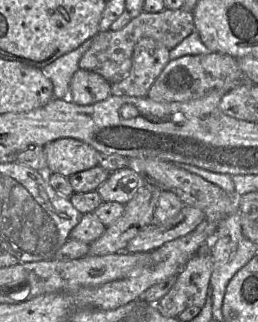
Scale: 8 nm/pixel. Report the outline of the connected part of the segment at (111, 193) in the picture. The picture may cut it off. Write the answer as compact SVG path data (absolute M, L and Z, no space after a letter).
M125 167L111 172L107 180L98 187L97 192L103 202L118 202L125 205L144 186L144 179Z

